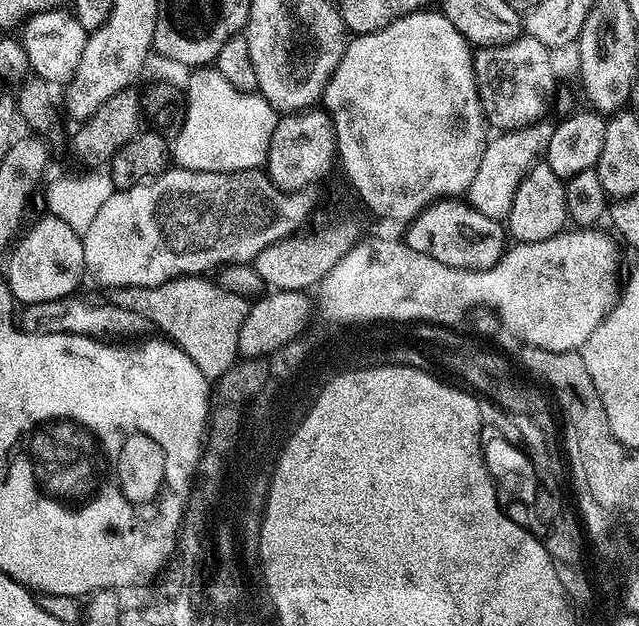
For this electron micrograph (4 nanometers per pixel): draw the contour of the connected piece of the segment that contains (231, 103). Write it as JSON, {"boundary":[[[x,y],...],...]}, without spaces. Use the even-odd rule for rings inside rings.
{"boundary":[[[199,67],[194,70],[191,82],[185,85],[187,110],[185,123],[173,139],[169,153],[174,164],[189,171],[217,171],[232,173],[257,169],[267,164],[269,139],[273,139],[273,127],[277,127],[280,114],[258,92],[239,93],[214,67]]]}

